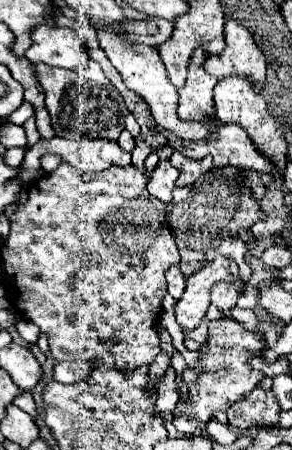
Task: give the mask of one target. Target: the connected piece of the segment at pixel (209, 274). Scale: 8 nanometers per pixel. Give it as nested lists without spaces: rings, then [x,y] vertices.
[[[217,257],[213,263],[205,263],[203,269],[199,269],[187,279],[187,289],[183,297],[175,303],[175,317],[181,327],[193,329],[201,323],[205,311],[209,309],[207,305],[213,285],[221,279],[229,279],[227,267],[229,267],[229,259]]]

